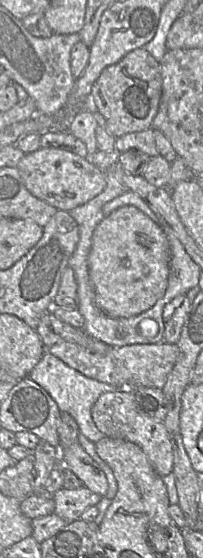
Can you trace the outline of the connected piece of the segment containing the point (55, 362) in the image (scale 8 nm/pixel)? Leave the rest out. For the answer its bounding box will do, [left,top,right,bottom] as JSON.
[28,351,136,443]

